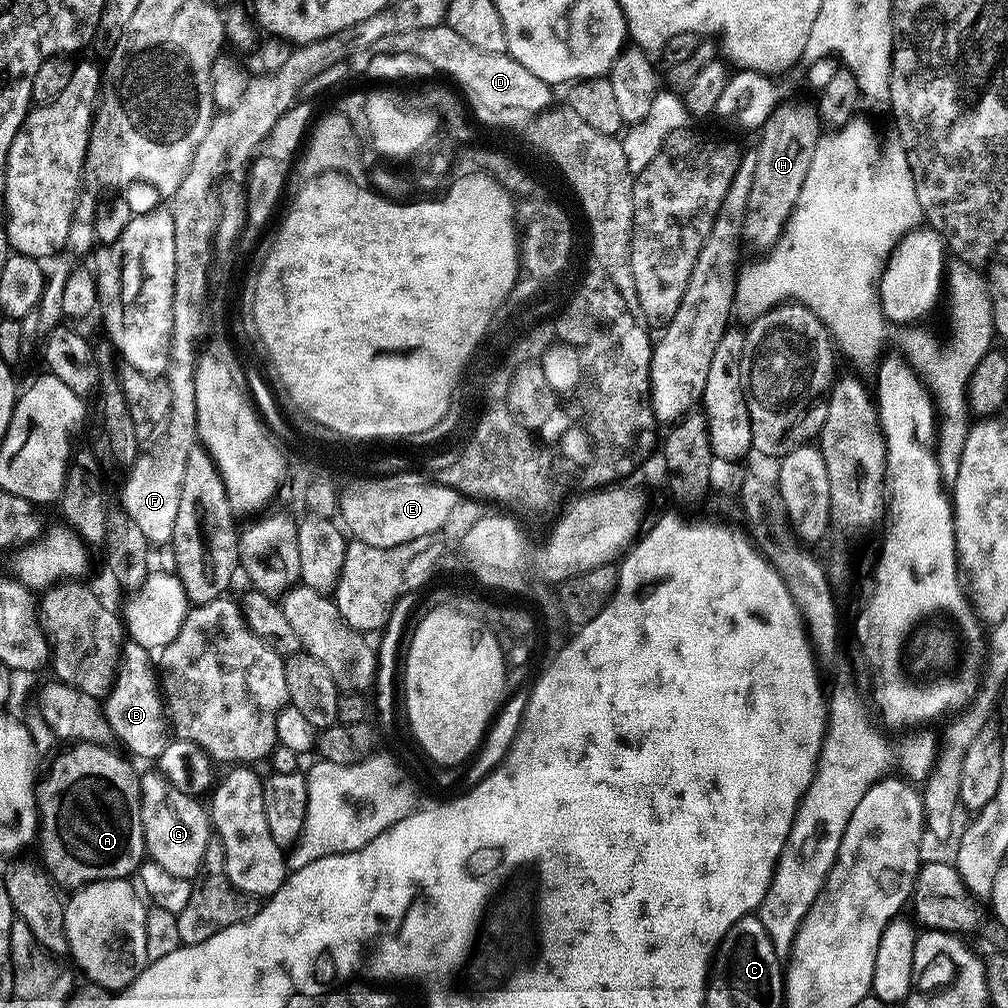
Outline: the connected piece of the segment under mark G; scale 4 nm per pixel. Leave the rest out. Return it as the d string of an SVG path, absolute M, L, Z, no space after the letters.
M152 772L140 776L144 851L147 859L162 866L162 870L167 870L178 878L192 880L201 875L206 858L206 846L214 838L209 809L205 805L203 808L197 797L188 796L173 784L169 784L163 776Z

